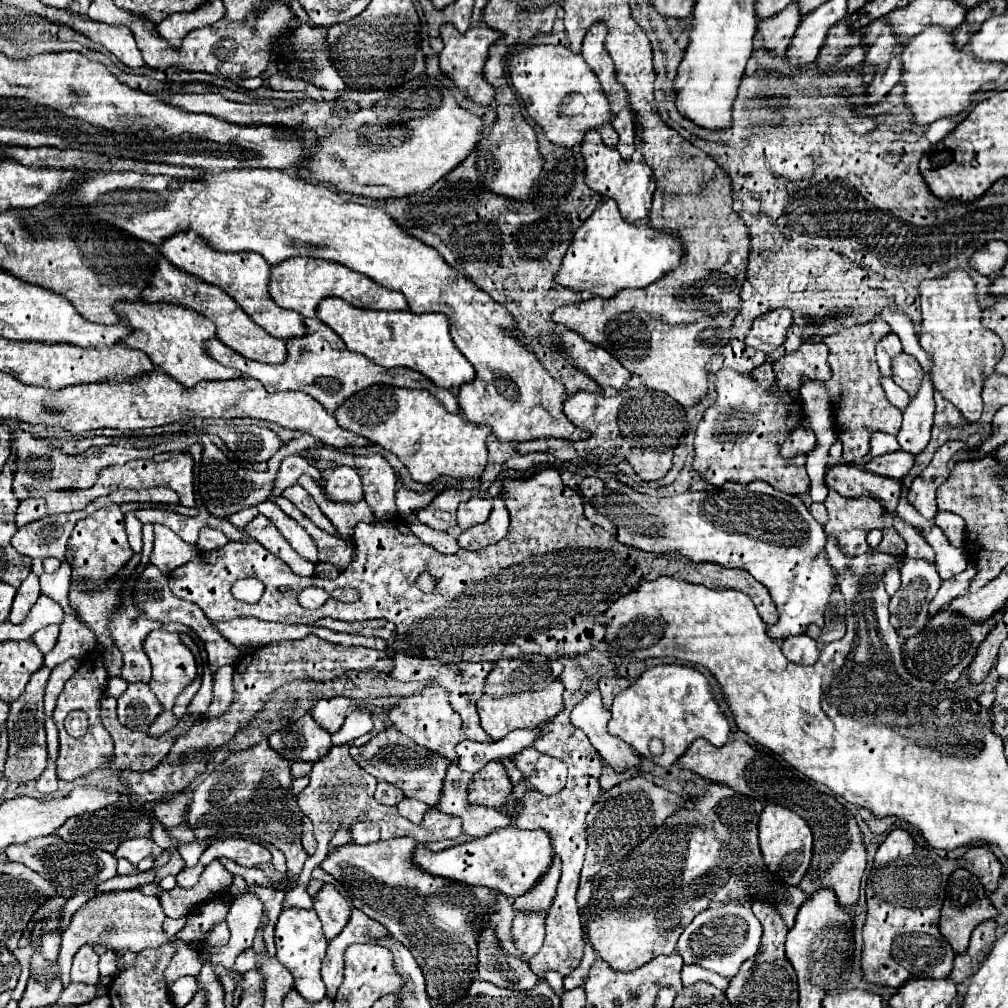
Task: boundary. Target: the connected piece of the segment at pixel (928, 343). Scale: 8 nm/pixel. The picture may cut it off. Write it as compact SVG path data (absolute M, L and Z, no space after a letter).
M955 268L943 278L923 280L919 284L919 294L923 312L919 344L933 360L933 386L943 398L951 400L969 422L977 422L983 410L981 386L985 376L993 374L993 368L1003 354L1003 344L995 332L981 326L983 310L977 302L975 282L965 270Z

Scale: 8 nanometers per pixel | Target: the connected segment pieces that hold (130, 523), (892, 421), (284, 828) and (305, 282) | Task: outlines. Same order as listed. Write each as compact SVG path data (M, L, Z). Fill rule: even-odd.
M129 512L129 514L125 516L125 522L127 522L127 536L129 536L129 544L131 544L133 552L135 552L135 548L141 548L141 528L143 528L143 524L141 524L139 518L135 518L133 512Z
M875 316L869 322L855 324L843 332L823 336L823 344L827 344L829 348L829 366L833 370L831 380L823 382L823 386L833 406L833 420L835 428L839 430L837 436L843 444L845 462L855 462L869 454L869 438L875 430L897 434L901 428L901 410L897 410L885 398L883 388L879 384L881 372L875 362L875 342L881 340L885 332L891 332L889 324ZM831 346L837 350L837 354L831 354Z
M267 740L231 754L219 764L191 794L183 824L187 824L197 840L225 840L225 838L247 838L257 842L269 842L281 850L287 858L289 878L299 876L307 852L301 848L301 818L303 812L297 808L297 800L291 794L289 762L277 756L269 748Z
M287 258L271 270L271 298L281 306L299 312L305 318L317 318L317 306L323 298L337 296L357 308L371 310L409 310L409 304L401 292L387 290L373 282L365 274L351 274L347 266L317 258Z

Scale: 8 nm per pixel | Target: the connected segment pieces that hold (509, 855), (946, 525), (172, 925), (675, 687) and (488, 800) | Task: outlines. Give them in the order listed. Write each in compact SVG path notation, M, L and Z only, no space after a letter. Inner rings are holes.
M509 826L509 828L499 828L495 832L489 832L487 836L473 838L465 844L457 844L437 852L419 846L415 848L411 860L421 870L433 876L465 882L471 886L487 886L507 896L521 896L527 890L531 890L533 884L545 874L551 854L553 848L549 836L543 830L521 830L517 826L513 828Z
M939 514L935 518L935 524L943 530L943 534L949 538L953 546L963 546L965 540L965 522L957 514Z
M181 916L181 918L177 918L177 920L171 920L171 918L167 918L167 920L163 922L163 928L165 928L165 932L167 932L169 936L175 936L179 930L183 930L183 926L185 926L185 920L187 920L187 916Z
M661 664L645 670L635 684L625 692L617 694L611 706L609 734L619 736L623 742L633 746L637 754L648 758L663 768L669 768L697 738L705 738L713 746L723 746L729 740L729 722L715 700L713 688L705 674L691 666ZM657 736L663 740L665 752L653 757L649 754L649 740Z
M493 760L473 774L473 784L469 788L469 802L489 806L505 812L505 800L509 796L511 780L499 760Z

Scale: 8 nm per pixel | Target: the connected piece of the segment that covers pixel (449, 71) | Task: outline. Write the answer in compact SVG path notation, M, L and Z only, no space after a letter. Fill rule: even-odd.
M445 24L445 26L441 26L441 38L443 38L443 44L445 44L441 54L439 54L441 70L457 84L461 94L469 96L473 102L489 104L495 98L495 88L483 78L483 66L485 66L485 60L487 60L489 46L495 44L497 40L501 40L503 34L499 30L489 28L489 26L469 28L465 34L461 34L453 24Z

